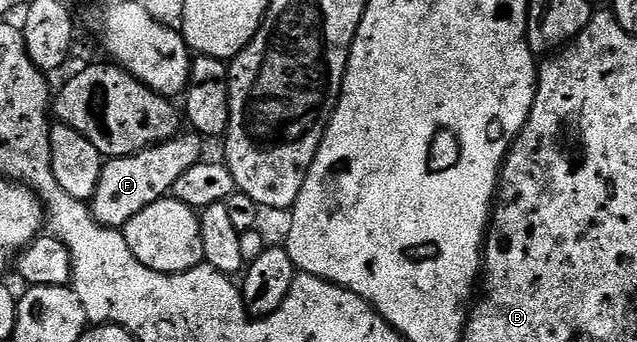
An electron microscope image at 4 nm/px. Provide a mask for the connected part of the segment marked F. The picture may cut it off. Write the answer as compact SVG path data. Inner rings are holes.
M178 134L154 148L144 148L130 156L109 158L102 163L99 186L91 201L91 211L95 222L108 228L124 229L127 221L135 218L139 210L151 206L151 202L164 200L172 193L175 178L191 170L191 166L202 163L202 137L196 134Z

